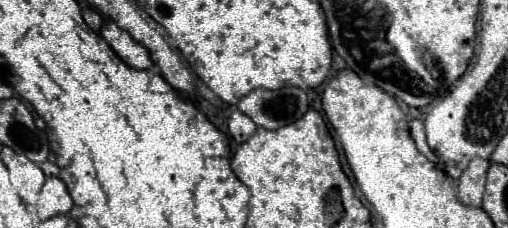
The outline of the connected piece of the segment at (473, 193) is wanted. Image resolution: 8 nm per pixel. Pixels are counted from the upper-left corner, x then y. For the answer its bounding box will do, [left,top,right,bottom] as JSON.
[458,159,490,207]

